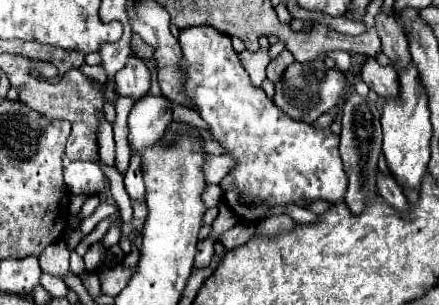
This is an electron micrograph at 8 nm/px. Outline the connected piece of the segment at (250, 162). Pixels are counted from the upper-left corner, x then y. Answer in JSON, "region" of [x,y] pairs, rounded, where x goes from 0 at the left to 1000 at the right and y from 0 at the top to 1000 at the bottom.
{"region":[[[446,85],[446,92],[410,98],[405,138],[419,170],[415,216],[428,243],[419,302],[437,328],[446,361],[460,374],[469,407],[478,413],[483,452],[501,466],[519,492],[519,505],[538,518],[538,551],[524,564],[524,577],[533,584],[533,610],[519,623],[510,656],[542,715],[583,728],[629,669],[670,662],[679,675],[692,675],[692,662],[711,662],[711,656],[765,662],[788,636],[793,584],[770,505],[774,452],[752,426],[720,426],[711,407],[692,407],[656,387],[642,361],[633,361],[633,348],[620,328],[610,328],[597,289],[574,282],[565,236],[551,223],[542,177],[528,157],[524,118],[478,85]]]}

